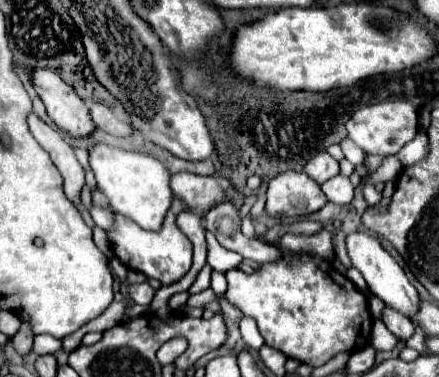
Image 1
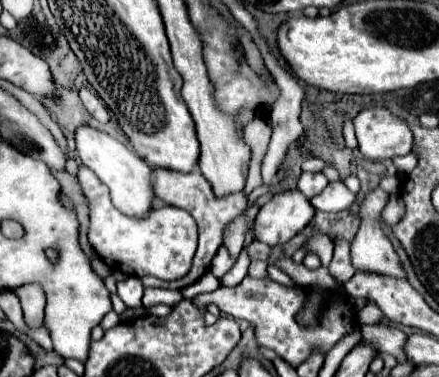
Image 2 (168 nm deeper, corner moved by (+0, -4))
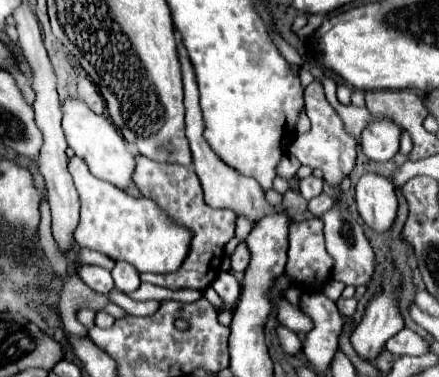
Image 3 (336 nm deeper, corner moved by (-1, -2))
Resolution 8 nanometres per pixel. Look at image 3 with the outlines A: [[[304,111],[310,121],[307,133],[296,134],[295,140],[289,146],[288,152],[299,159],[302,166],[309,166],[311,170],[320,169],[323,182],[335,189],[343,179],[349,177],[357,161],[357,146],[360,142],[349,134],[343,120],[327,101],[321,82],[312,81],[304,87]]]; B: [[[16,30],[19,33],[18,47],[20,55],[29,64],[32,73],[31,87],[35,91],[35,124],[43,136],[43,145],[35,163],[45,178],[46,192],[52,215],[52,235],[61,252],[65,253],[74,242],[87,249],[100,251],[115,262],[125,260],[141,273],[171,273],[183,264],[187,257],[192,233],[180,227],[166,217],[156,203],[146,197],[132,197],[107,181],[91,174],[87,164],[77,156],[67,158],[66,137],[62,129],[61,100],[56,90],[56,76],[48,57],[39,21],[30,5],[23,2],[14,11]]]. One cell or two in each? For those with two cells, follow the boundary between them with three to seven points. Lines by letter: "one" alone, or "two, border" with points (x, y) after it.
A: one
B: two, border (68, 159), (67, 170), (72, 178), (79, 204), (79, 218), (72, 232), (75, 241)

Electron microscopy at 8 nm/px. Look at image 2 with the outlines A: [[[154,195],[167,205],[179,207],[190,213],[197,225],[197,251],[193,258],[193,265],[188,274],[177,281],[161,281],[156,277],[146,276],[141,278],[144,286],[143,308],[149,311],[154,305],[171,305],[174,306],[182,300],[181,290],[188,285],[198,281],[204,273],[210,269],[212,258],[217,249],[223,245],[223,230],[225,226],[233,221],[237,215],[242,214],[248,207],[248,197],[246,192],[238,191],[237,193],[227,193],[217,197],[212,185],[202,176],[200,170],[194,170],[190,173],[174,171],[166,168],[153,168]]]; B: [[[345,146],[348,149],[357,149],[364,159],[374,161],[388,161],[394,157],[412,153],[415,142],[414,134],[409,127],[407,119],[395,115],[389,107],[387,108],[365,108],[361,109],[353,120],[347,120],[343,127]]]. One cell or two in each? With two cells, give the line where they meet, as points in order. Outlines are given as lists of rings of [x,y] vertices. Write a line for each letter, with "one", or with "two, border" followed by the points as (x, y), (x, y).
A: two, border (144, 288), (158, 287), (180, 290)
B: two, border (353, 120), (352, 126), (357, 148)

